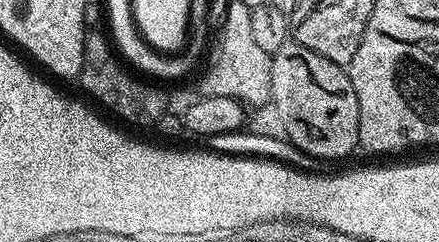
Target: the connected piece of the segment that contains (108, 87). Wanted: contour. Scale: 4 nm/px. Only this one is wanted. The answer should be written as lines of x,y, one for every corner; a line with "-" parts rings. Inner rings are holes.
105,32
92,35
89,37
88,43
84,43
84,63
80,74
81,81
83,91
92,100
99,101
104,108
111,109
116,116
123,117
124,120
131,121
134,125
154,127
157,120
168,112
166,97
157,89
156,86
158,85
131,72
120,60
115,46
108,40

